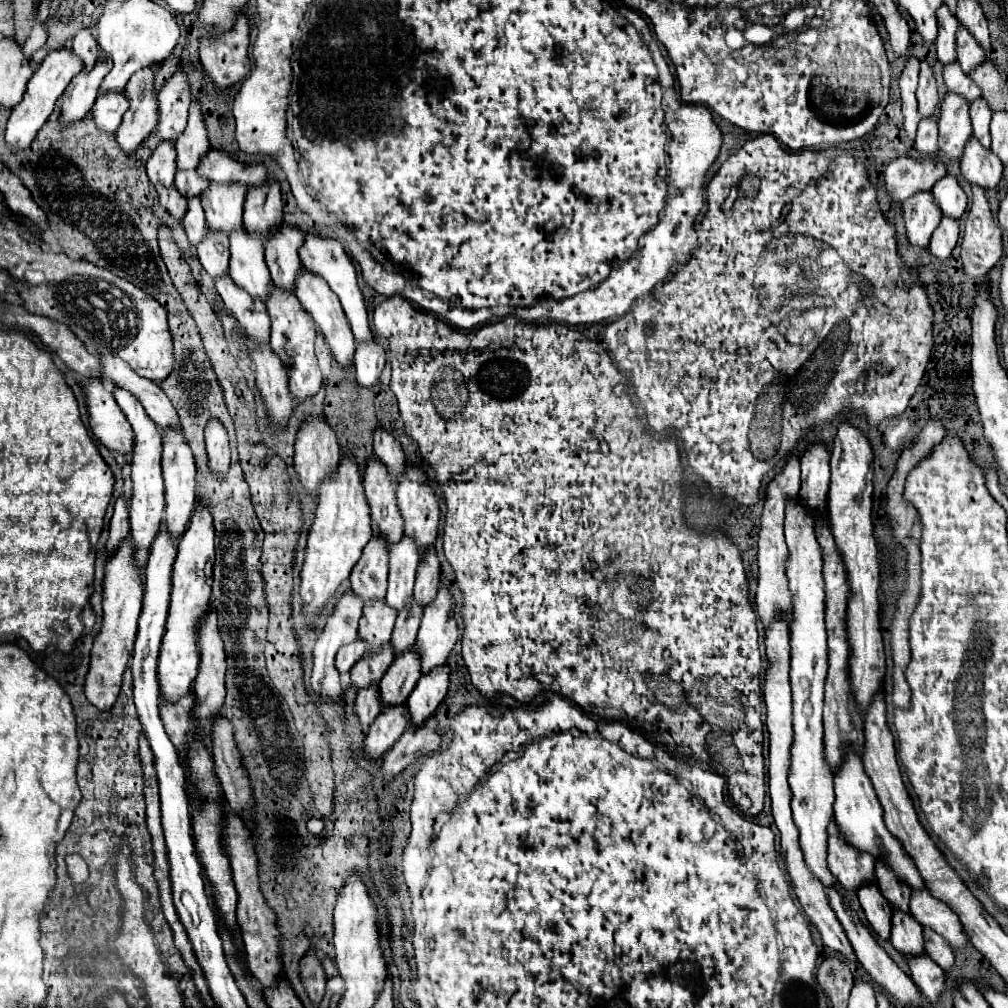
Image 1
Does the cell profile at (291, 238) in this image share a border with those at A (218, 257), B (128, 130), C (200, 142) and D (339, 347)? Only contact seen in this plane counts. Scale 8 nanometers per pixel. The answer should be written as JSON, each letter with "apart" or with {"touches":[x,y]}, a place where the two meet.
{"A":"apart","B":"apart","C":"apart","D":{"touches":[296,279]}}

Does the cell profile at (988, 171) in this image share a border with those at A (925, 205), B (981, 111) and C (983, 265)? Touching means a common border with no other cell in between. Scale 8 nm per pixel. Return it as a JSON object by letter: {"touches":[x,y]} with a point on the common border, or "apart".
{"A":"apart","B":{"touches":[980,143]},"C":{"touches":[980,187]}}

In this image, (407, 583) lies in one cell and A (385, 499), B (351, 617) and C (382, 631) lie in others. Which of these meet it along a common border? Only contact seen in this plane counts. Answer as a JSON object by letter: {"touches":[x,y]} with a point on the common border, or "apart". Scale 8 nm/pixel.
{"A":{"touches":[397,541]},"B":"apart","C":{"touches":[390,606]}}

